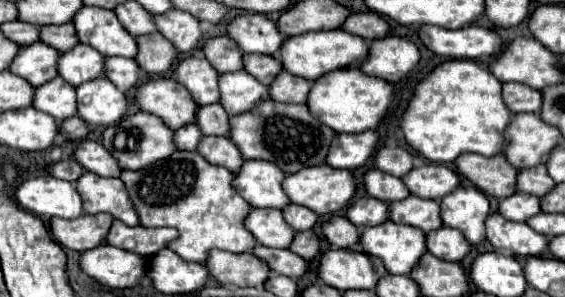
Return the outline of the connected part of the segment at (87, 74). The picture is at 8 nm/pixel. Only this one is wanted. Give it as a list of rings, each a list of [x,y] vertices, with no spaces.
[[[88,44],[76,46],[72,52],[60,56],[60,76],[72,86],[80,86],[88,80],[104,76],[106,56]]]

